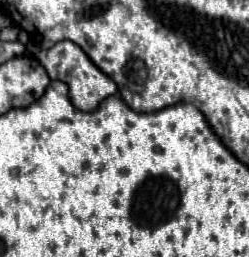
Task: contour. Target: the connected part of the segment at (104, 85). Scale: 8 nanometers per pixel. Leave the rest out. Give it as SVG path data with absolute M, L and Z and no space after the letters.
M60 41L56 43L54 47L50 49L44 49L36 55L36 59L42 63L42 67L46 69L48 77L50 79L56 79L56 81L62 81L68 85L68 95L70 95L70 101L74 107L78 107L80 111L94 111L102 99L114 95L118 91L116 83L104 75L92 61L90 57L72 41Z

